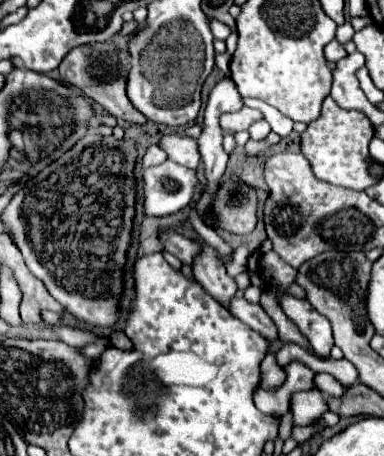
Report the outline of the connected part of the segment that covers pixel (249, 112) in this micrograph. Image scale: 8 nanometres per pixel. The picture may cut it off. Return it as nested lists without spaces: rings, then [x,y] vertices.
[[[244,106],[240,111],[236,111],[236,113],[222,115],[220,117],[220,123],[230,125],[230,127],[222,127],[222,129],[228,129],[232,133],[238,133],[238,131],[246,131],[252,123],[256,123],[260,119],[264,119],[260,111]]]

